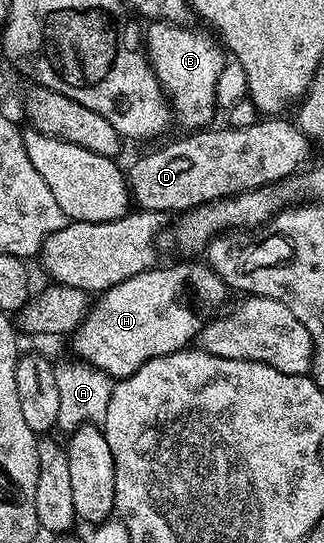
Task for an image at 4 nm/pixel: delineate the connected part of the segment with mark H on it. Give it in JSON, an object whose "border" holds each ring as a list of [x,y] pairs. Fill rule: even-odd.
{"border":[[[208,263],[161,267],[135,274],[135,278],[111,286],[92,301],[85,321],[71,336],[76,359],[114,378],[133,376],[151,358],[188,349],[205,325],[226,307],[226,286]]]}

